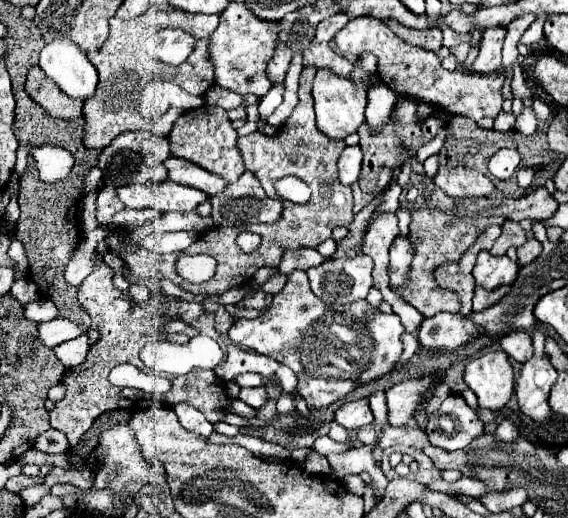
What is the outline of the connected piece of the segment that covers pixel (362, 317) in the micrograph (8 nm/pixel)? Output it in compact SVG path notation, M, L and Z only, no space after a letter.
M294 270L290 272L288 284L272 298L270 308L264 310L264 314L254 320L236 320L228 330L228 336L236 346L270 356L276 362L282 362L288 368L292 368L294 374L298 376L296 392L306 400L310 408L324 408L336 400L342 400L354 388L390 374L404 350L400 340L402 332L404 326L396 314L382 314L366 300L346 304L344 308L330 308L322 304L322 300L316 300L316 296L312 294L306 272Z

